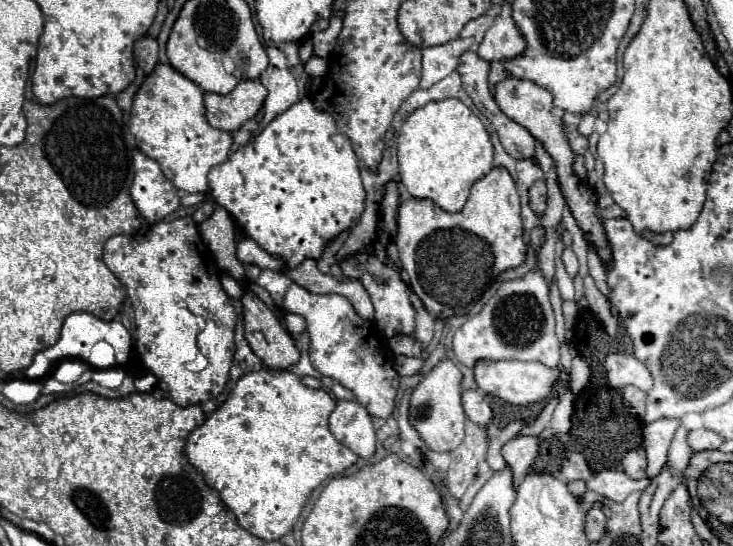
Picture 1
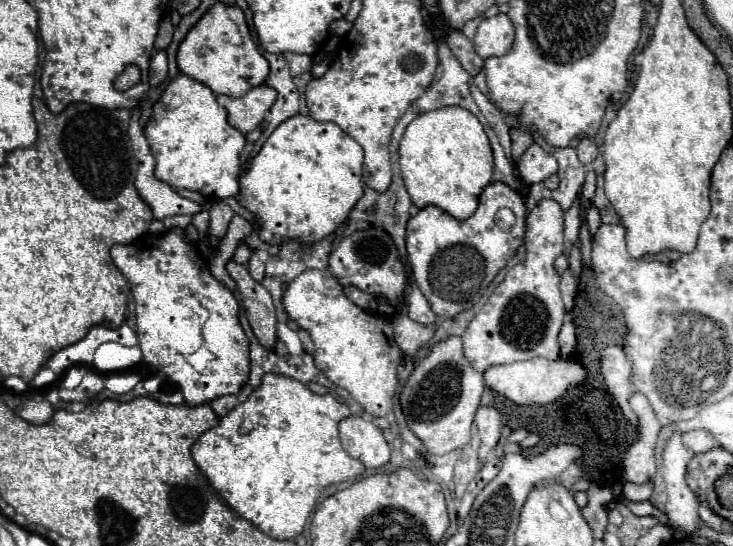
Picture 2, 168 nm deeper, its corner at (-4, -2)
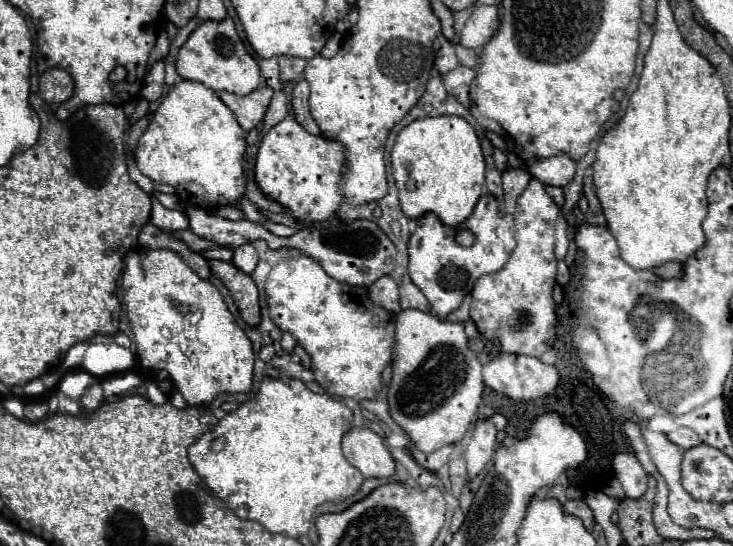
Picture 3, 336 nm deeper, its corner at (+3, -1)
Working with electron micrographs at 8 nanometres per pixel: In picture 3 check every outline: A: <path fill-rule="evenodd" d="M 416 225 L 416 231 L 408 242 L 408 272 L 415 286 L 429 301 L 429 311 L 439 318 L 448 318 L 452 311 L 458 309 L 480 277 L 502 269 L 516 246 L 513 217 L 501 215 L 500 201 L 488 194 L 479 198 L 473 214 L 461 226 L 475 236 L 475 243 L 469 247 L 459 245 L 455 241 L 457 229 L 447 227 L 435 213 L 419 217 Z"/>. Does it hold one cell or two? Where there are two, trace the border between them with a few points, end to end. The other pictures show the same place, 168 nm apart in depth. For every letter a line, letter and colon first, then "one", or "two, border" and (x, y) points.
A: one

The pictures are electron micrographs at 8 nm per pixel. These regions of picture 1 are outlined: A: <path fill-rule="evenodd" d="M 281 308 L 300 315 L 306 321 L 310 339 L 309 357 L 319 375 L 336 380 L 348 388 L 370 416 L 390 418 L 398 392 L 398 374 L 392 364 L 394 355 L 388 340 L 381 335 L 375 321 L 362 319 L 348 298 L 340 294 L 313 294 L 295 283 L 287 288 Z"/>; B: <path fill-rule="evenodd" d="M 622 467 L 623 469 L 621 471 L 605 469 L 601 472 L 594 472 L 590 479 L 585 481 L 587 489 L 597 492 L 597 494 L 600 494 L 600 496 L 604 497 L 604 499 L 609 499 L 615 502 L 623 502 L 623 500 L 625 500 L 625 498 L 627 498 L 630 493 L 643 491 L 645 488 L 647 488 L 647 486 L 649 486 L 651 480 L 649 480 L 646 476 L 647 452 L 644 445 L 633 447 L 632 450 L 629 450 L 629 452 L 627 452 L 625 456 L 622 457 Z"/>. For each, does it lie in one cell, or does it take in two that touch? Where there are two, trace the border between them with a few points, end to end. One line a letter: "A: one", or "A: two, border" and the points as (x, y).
A: one
B: two, border (621, 470), (630, 477), (646, 477)

